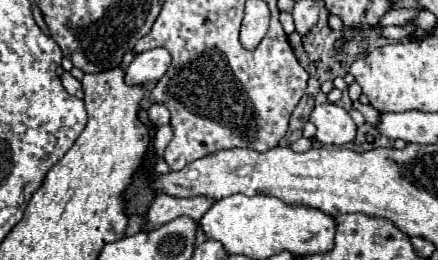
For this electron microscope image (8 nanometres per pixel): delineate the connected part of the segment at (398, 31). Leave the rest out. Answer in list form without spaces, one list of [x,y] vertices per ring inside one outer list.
[[[403,24],[403,26],[385,26],[383,28],[383,36],[387,38],[395,38],[395,40],[405,40],[409,34],[415,34],[417,24]]]

